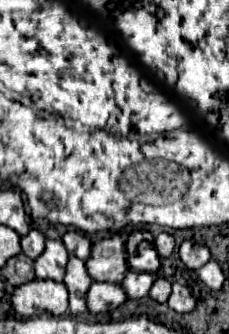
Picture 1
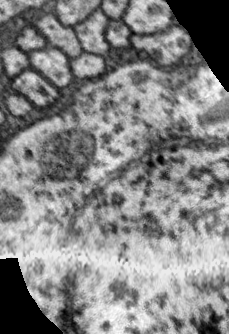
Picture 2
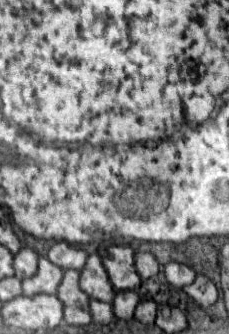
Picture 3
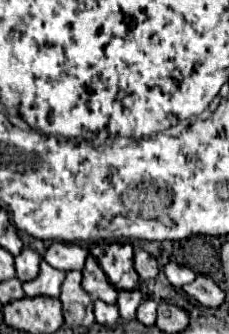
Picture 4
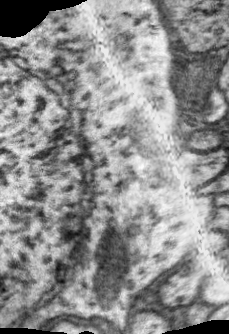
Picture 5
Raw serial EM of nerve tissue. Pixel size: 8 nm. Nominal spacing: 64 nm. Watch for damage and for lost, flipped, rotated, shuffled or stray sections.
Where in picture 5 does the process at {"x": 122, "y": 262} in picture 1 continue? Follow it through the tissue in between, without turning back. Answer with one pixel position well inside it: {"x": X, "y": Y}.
{"x": 226, "y": 182}

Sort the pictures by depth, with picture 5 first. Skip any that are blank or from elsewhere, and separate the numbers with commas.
5, 4, 3, 2, 1

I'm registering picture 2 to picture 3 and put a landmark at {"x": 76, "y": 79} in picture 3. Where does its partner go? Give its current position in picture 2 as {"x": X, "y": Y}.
{"x": 185, "y": 208}

